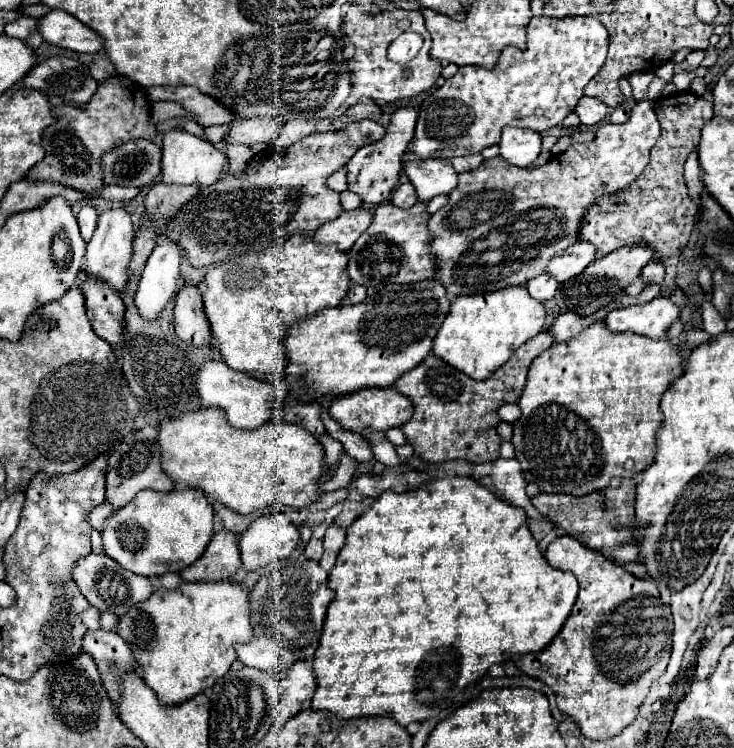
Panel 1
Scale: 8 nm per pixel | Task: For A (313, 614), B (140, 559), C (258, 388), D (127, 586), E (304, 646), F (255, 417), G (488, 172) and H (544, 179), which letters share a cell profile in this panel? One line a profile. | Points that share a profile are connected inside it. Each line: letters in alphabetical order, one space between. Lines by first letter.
A E
B
C F
D
G H

